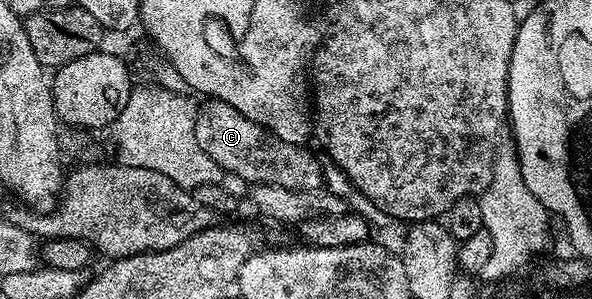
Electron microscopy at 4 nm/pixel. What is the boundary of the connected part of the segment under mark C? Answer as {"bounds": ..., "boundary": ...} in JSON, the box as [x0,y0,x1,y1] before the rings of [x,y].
{"bounds":[194,98,325,190],"boundary":[[[211,98],[205,99],[203,102],[205,104],[201,103],[196,110],[194,134],[198,138],[198,146],[202,146],[202,150],[206,150],[206,154],[210,154],[214,158],[214,162],[218,162],[218,166],[225,172],[238,174],[238,178],[247,180],[252,186],[273,184],[274,186],[286,186],[290,190],[314,190],[325,183],[324,172],[320,169],[319,162],[307,152],[309,150],[307,147],[282,142],[282,138],[278,138],[258,122],[246,118],[246,114],[234,110],[234,106],[230,106],[226,102]]]}

